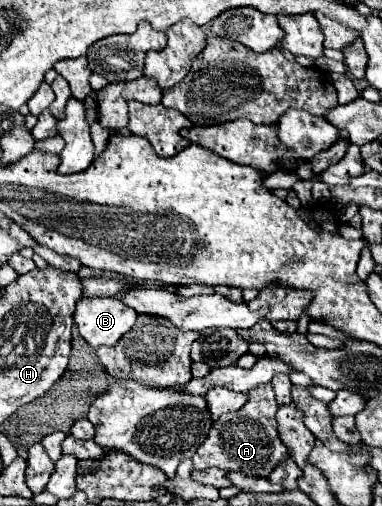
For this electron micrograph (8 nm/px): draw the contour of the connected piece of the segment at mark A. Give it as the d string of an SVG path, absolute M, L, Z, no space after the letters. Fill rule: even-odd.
M260 384L258 388L252 388L246 394L246 404L238 412L228 412L226 416L220 416L206 440L198 446L196 454L192 456L192 464L198 470L206 470L212 466L218 466L226 472L246 472L248 476L268 476L282 460L288 456L288 448L282 444L278 436L278 424L276 424L276 398L274 398L274 386L272 384Z

